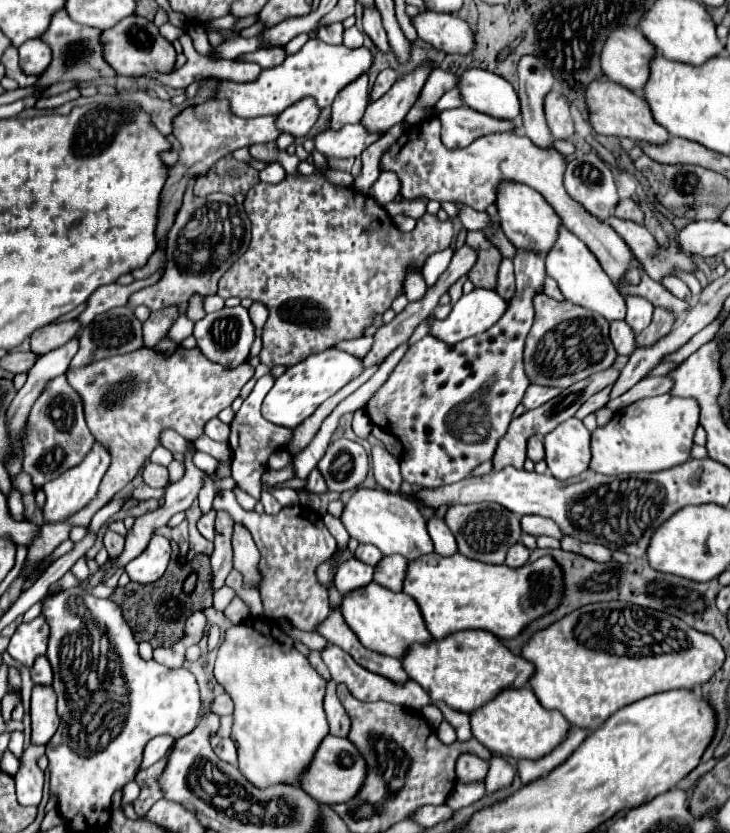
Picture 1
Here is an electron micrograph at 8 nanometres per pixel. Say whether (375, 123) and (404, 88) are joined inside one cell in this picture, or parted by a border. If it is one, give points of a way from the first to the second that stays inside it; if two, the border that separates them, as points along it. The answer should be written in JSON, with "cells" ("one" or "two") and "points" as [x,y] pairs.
{"cells":"one","points":[[375,120]]}

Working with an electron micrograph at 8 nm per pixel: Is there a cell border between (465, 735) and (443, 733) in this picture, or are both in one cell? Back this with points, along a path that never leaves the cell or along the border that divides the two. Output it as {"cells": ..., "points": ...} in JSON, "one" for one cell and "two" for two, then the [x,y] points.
{"cells":"two","points":[[444,720],[447,720],[453,726],[453,729],[455,729],[457,740]]}

